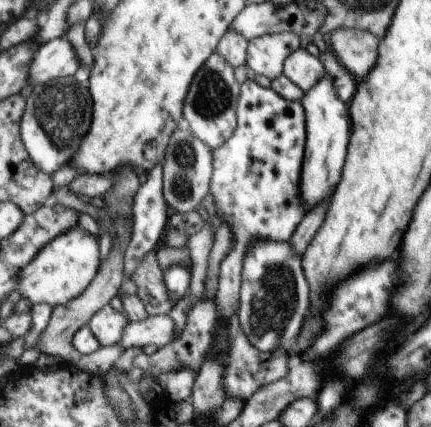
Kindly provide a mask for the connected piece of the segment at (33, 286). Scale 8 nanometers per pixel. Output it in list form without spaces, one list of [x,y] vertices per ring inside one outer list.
[[[79,226],[55,237],[46,244],[19,274],[16,290],[33,304],[45,302],[49,306],[67,304],[76,299],[95,278],[100,267],[99,238],[85,233]]]

